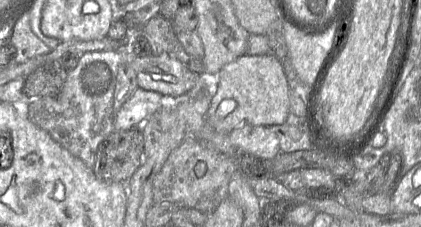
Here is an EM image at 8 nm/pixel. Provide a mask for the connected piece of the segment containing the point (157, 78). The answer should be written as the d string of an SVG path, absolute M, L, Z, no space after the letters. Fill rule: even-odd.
M166 53L135 57L128 63L135 71L138 87L160 93L165 98L176 98L188 93L196 84L196 75L179 60Z

